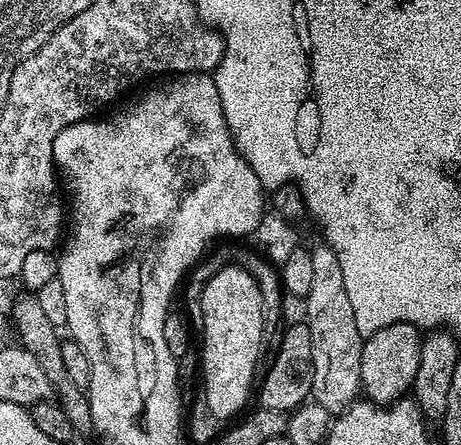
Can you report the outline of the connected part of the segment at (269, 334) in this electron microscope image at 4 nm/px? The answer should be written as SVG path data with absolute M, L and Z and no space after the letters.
M228 242L220 243L214 247L196 266L189 272L186 282L183 286L183 294L185 290L185 312L190 323L199 328L202 324L202 292L207 280L211 280L216 272L221 270L221 267L233 263L239 267L245 268L249 275L252 276L256 283L259 284L259 292L262 297L262 313L263 322L269 322L269 330L263 328L263 339L266 343L273 344L280 339L283 330L283 322L281 320L281 312L283 310L283 287L281 285L280 273L278 269L271 263L262 253L256 249L251 250L247 246L241 244L227 244Z

